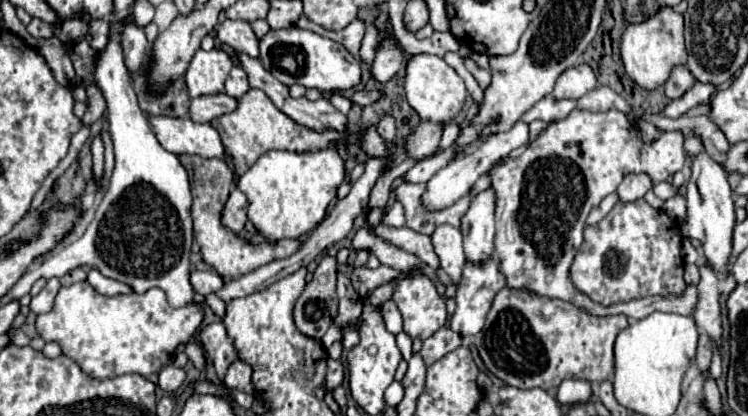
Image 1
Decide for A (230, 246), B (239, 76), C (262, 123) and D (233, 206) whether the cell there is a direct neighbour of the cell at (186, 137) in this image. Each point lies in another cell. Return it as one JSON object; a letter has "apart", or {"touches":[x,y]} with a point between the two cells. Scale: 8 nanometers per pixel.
{"A":{"touches":[211,158]},"B":"apart","C":{"touches":[219,137]},"D":"apart"}

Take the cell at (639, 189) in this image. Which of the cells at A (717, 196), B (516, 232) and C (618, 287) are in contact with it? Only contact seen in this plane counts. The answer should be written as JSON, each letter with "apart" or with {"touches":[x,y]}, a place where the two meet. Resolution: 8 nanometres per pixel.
{"A":"apart","B":{"touches":[636,173]},"C":{"touches":[629,202]}}

